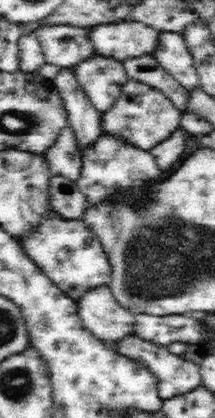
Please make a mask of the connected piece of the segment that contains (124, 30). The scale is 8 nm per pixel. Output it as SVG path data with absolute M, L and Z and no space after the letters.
M118 21L94 27L91 39L97 54L125 61L152 55L160 46L162 31L136 21Z

